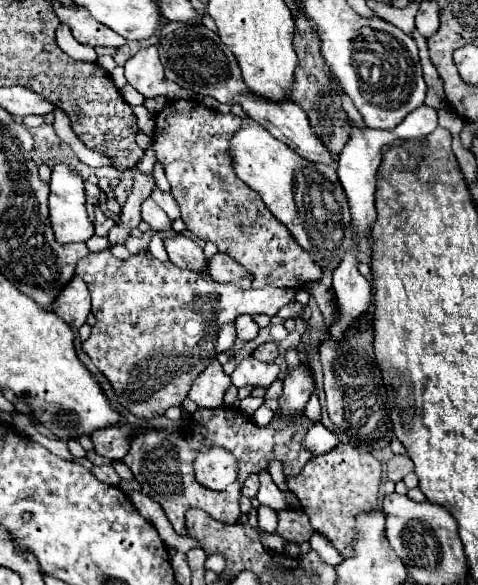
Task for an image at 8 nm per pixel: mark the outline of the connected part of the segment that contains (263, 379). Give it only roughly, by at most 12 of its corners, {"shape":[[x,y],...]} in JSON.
{"shape":[[248,357],[230,378],[236,387],[270,387],[280,367]]}

